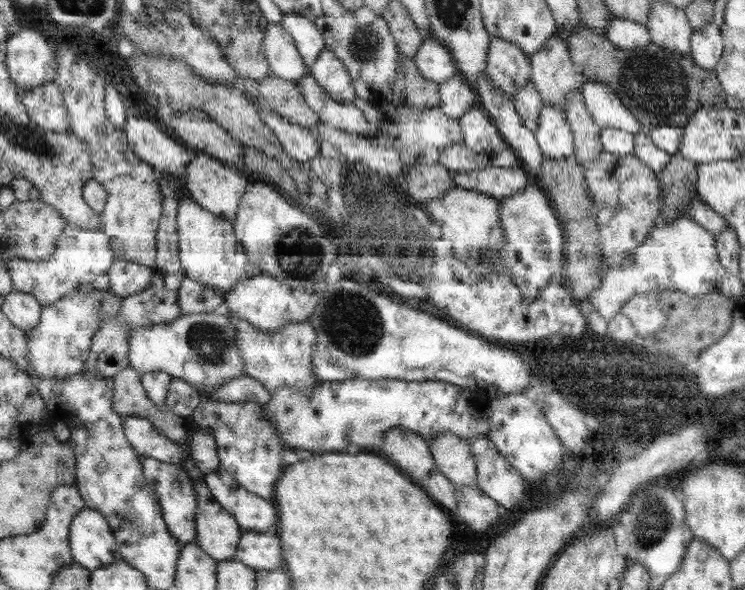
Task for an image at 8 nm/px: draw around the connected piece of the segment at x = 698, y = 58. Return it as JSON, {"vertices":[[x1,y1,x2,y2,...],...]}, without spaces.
{"vertices":[[712,22,693,31,688,56,705,69,712,70,724,53,720,29]]}

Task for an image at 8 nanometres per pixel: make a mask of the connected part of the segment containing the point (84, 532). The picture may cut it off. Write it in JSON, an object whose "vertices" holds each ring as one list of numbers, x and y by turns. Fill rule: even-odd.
{"vertices":[[85,506,73,516,69,533,73,560,89,571,122,559,108,521,94,508]]}

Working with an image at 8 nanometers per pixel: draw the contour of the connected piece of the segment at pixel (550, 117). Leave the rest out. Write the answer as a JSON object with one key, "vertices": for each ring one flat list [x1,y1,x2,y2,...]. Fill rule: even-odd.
{"vertices":[[545,105,534,133,544,157,556,160,575,154,573,134,564,109]]}

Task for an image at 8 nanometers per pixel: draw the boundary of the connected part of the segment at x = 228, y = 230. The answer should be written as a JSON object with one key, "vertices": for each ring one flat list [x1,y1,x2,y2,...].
{"vertices":[[185,190,179,198,176,221,180,265,187,278,221,290,227,296,240,280,258,275,258,268,251,263,244,247,235,238,233,222,204,210]]}

